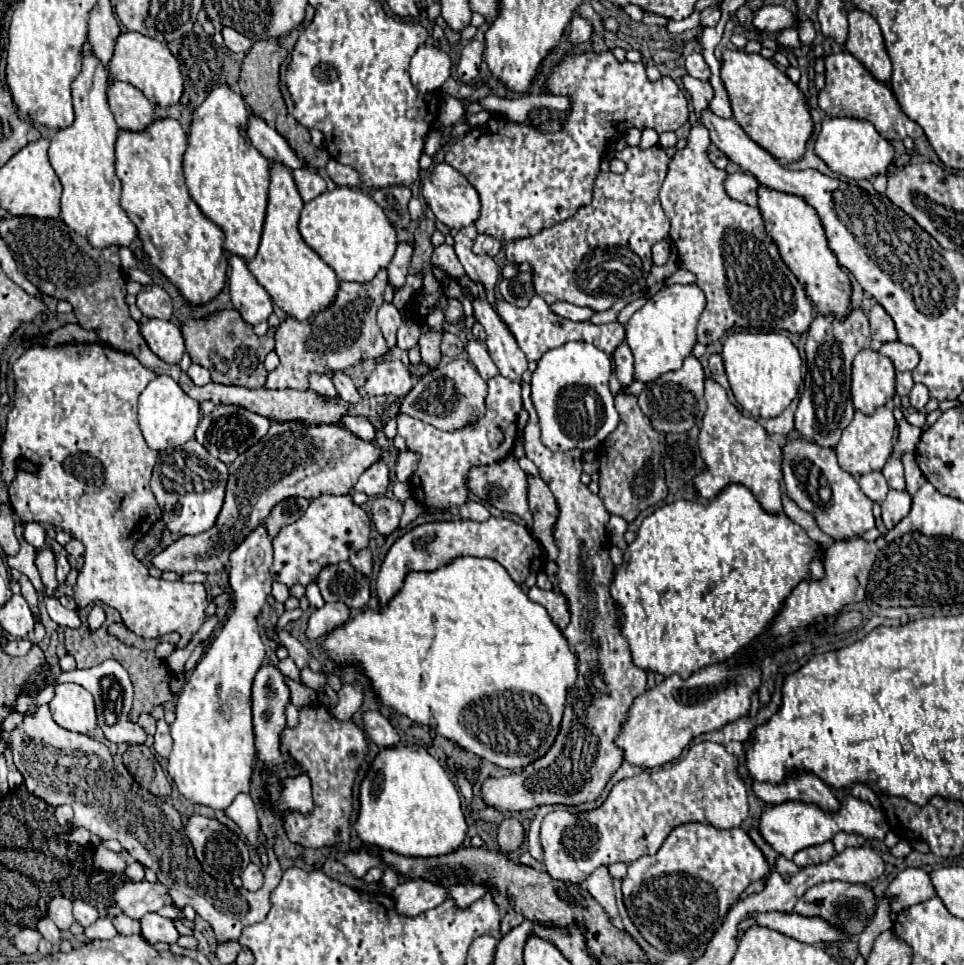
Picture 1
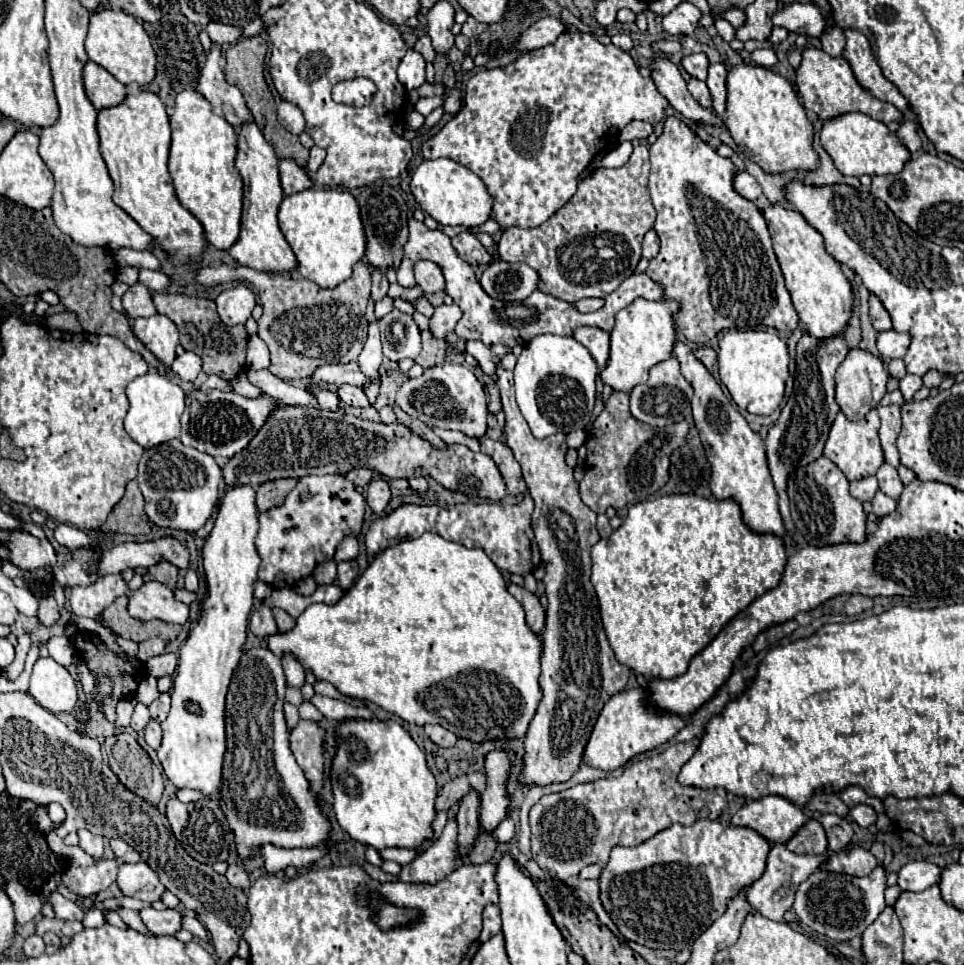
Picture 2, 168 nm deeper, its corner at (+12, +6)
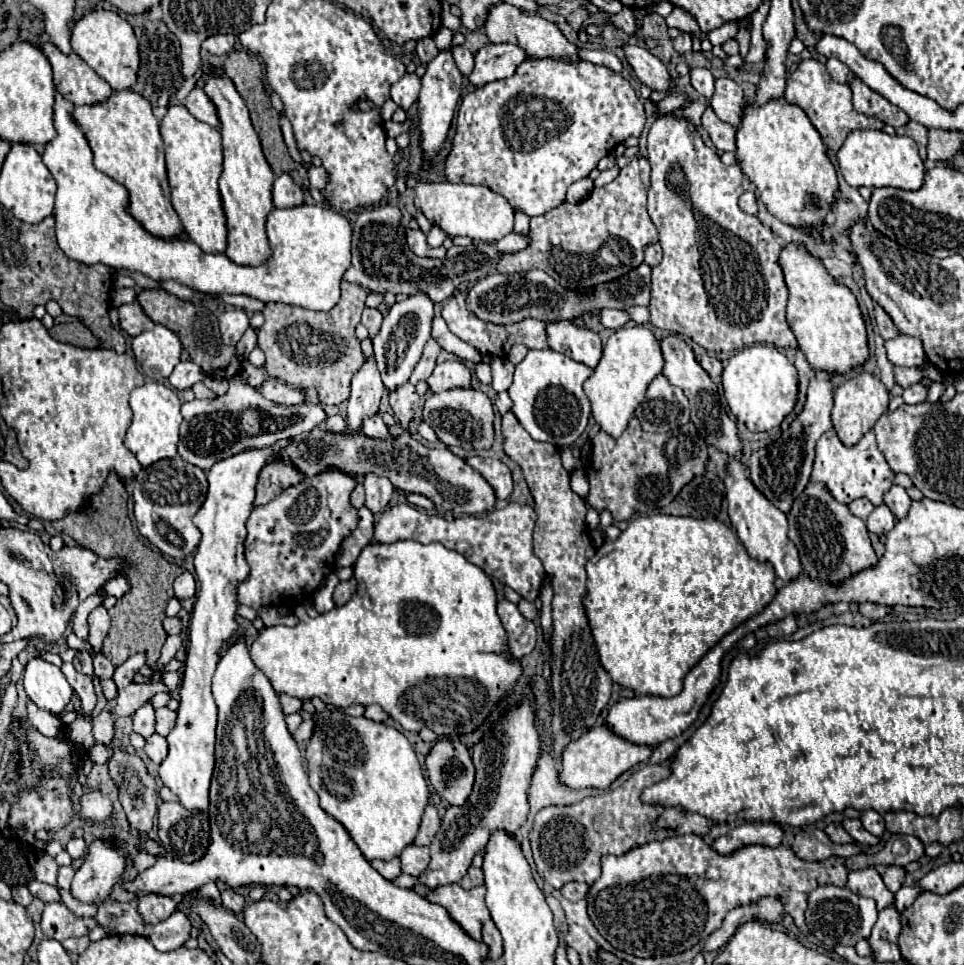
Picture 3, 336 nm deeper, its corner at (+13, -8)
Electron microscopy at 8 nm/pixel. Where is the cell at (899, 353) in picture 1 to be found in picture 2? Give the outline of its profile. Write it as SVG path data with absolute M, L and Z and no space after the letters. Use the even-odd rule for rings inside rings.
M888 330L888 332L880 332L878 340L876 340L878 352L882 356L882 360L896 360L902 358L910 346L910 336L908 334L900 334L896 330Z

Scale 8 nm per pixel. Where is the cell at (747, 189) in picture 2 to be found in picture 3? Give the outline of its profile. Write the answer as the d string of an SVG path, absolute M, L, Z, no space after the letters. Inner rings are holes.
M753 192L741 194L739 206L741 206L741 210L747 212L747 214L757 214L757 198L755 198L755 194L753 194Z

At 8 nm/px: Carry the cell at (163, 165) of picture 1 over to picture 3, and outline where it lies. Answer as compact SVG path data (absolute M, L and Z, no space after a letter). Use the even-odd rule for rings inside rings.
M129 88L123 92L113 92L103 104L75 106L71 116L83 130L93 150L95 168L129 190L129 214L155 236L179 236L183 226L171 206L163 140L159 134L159 120L151 112L151 104Z

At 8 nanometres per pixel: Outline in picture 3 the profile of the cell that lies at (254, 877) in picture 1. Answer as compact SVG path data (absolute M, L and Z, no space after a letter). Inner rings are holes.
M227 888L227 890L221 894L221 898L223 898L223 906L225 906L227 910L231 910L231 912L235 912L235 914L241 914L241 912L243 912L245 898L239 896L239 894L235 894L231 888Z

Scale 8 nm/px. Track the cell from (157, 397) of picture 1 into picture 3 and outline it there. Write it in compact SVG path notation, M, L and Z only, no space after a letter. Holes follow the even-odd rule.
M147 382L131 392L131 408L133 408L133 420L125 436L125 446L133 452L139 464L145 468L157 460L175 458L179 442L179 424L183 420L179 412L181 400L175 394L175 390L159 382Z

